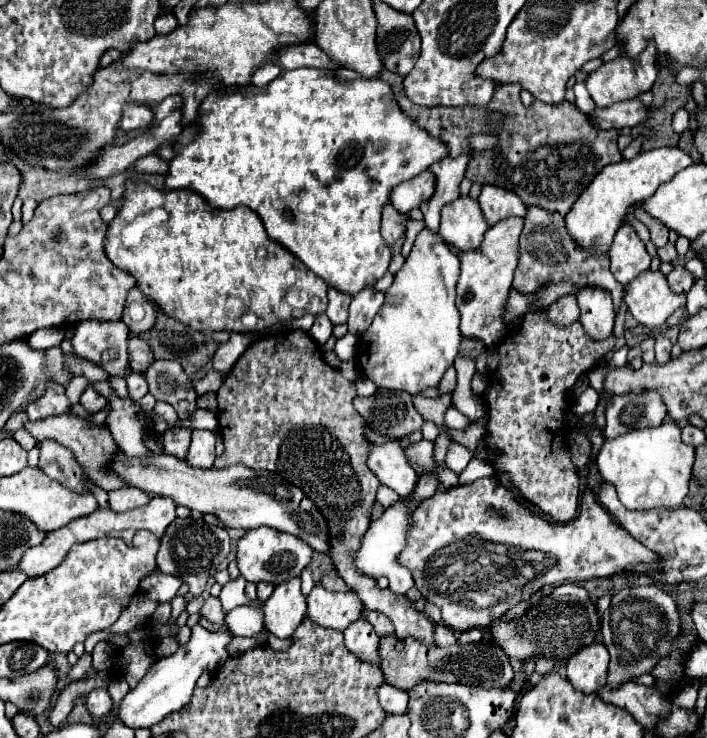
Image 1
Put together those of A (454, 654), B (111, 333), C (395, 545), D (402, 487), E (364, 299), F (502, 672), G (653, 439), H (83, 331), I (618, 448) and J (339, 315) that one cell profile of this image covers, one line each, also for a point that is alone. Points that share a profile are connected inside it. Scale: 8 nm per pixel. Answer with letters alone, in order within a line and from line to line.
A F
B H
C
D
E
G I
J

